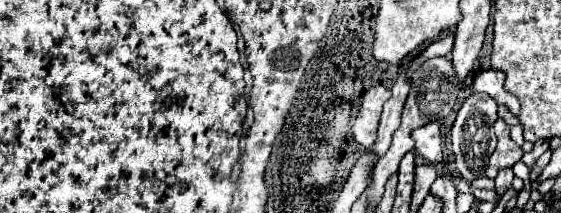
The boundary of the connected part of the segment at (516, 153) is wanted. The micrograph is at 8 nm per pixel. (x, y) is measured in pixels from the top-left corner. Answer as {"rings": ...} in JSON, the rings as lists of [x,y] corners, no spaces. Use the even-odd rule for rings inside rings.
{"rings":[[[501,117],[495,123],[495,133],[497,133],[497,141],[499,143],[497,143],[497,149],[491,155],[491,163],[489,163],[487,171],[485,171],[485,175],[489,179],[495,179],[499,169],[513,167],[523,157],[523,149],[509,137],[509,125]]]}

